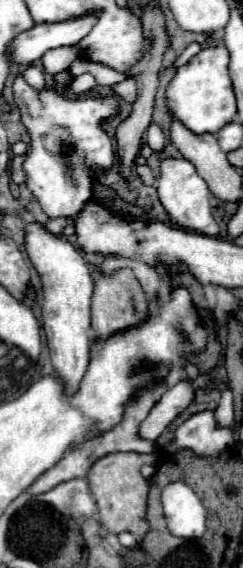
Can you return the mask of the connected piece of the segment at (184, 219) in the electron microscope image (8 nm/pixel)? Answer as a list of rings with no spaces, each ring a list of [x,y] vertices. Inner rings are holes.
[[[164,158],[160,162],[160,178],[158,178],[158,196],[166,212],[170,214],[170,220],[178,226],[184,226],[188,230],[196,230],[208,236],[218,234],[218,224],[214,222],[210,214],[210,190],[206,182],[198,176],[194,164],[186,158]]]

